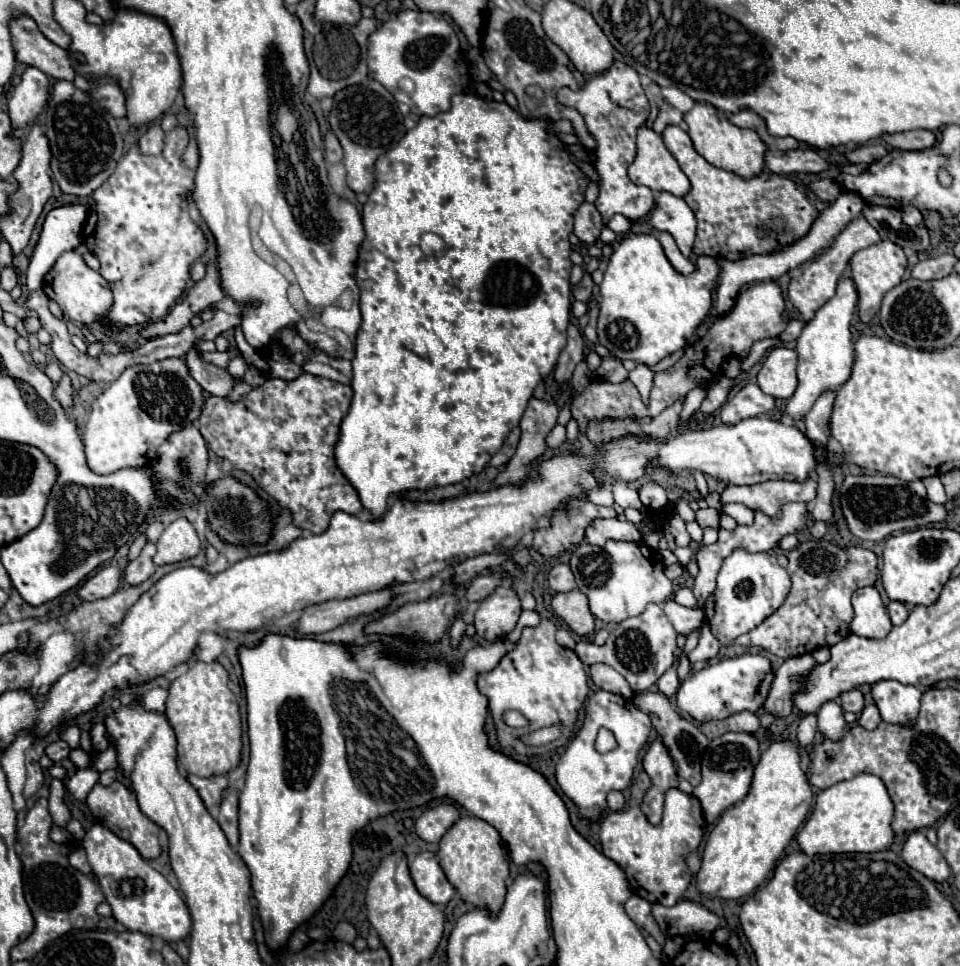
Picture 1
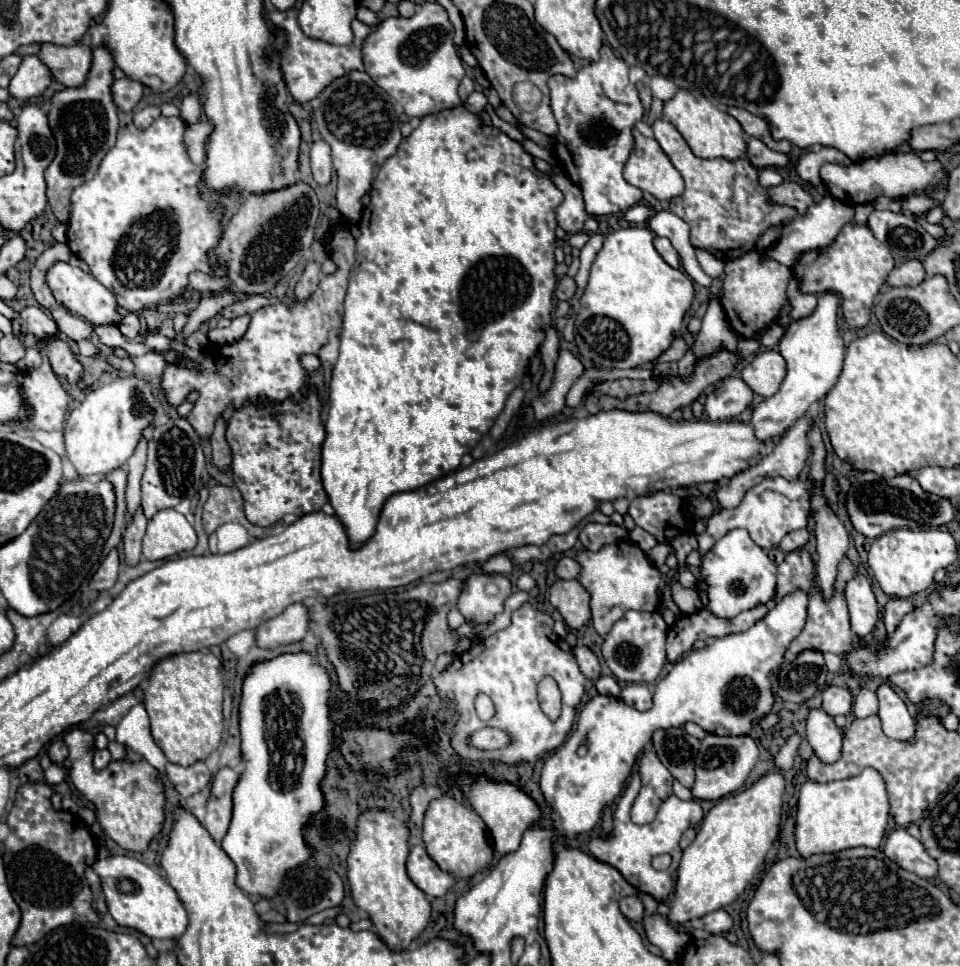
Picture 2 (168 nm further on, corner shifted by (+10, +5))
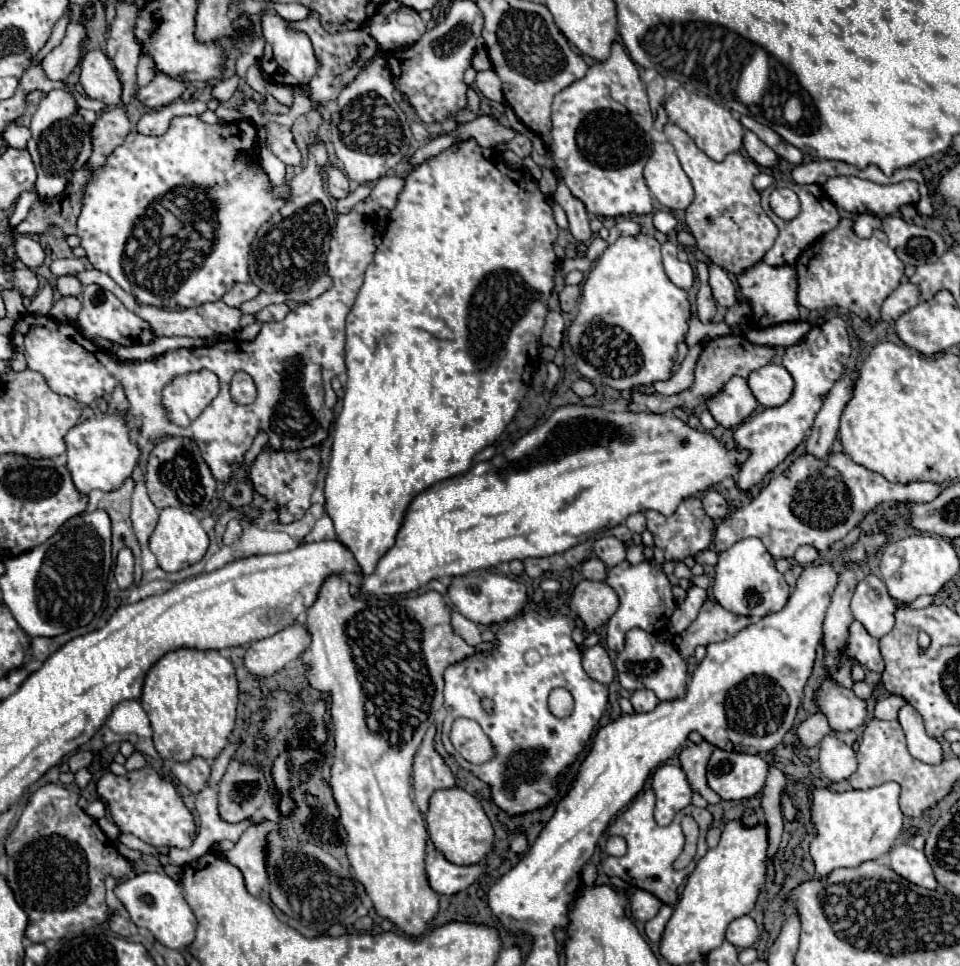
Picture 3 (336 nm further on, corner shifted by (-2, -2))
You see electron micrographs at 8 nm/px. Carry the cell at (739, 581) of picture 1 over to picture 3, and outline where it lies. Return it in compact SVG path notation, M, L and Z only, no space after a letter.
M746 538L720 552L712 592L724 610L750 618L762 618L770 612L778 612L784 608L790 596L790 586L786 584L784 576L776 570L774 558L768 554L762 540Z

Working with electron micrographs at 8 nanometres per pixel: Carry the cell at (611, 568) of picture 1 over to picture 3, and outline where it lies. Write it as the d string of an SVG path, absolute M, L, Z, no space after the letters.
M624 560L622 564L608 568L606 584L620 598L618 610L612 614L612 618L606 624L606 644L610 650L620 652L624 648L624 634L630 628L638 626L638 628L648 630L648 632L660 632L668 626L676 604L674 604L674 596L672 596L672 584L668 582L666 574L656 564L644 560L644 562L634 566L634 564Z

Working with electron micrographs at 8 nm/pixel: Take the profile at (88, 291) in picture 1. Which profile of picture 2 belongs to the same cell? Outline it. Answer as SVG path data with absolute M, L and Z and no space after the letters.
M56 263L48 275L48 285L54 293L54 297L74 315L84 317L92 325L118 325L120 323L120 313L118 313L118 303L112 291L108 291L100 281L96 281L90 273L84 273L78 267L72 267L68 263Z

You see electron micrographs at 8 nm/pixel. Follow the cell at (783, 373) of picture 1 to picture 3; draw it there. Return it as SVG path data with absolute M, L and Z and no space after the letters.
M768 364L748 376L748 386L762 406L776 408L792 396L794 380L784 366Z

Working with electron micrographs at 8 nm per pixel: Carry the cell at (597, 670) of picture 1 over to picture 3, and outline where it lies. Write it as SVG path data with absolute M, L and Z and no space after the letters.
M592 646L582 652L582 664L590 678L600 684L610 684L614 678L614 666L608 652L602 646Z

